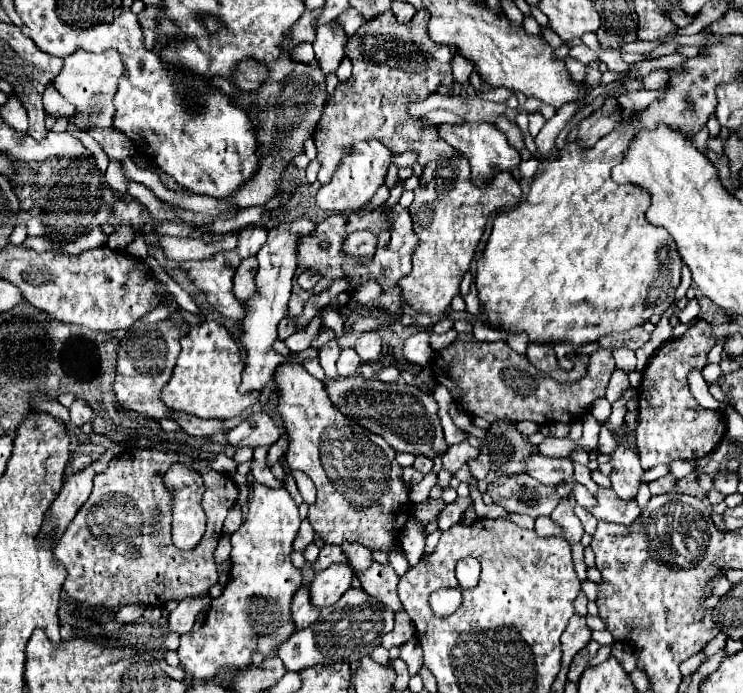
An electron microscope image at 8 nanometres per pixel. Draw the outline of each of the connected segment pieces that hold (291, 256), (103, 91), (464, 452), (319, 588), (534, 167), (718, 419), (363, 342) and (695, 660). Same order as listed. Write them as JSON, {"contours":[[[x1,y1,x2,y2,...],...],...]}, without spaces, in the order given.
{"contours":[[[299,217,299,219,293,219,293,221,279,223,279,225,269,229,267,243,257,253,257,261,259,261,259,269,257,269,257,277,255,277,257,293,249,301,245,301,245,305,249,307,249,317,245,317,245,321,241,321,241,331,243,331,241,343,243,343,243,349,247,351,247,367,245,367,245,373,243,373,243,383,239,387,241,391,263,389,265,383,275,373,277,365,285,361,285,357,277,355,271,349,271,345,277,339,277,323,287,315,291,281,293,281,295,271,297,271,299,239,303,235,309,235,315,227,317,227,317,223,307,219,307,217]],[[113,49,103,53,77,51,73,57,67,57,53,85,75,107,75,115,69,121,77,127,83,127,83,123,99,123,99,127,113,125,113,95,117,91,117,79,123,73,125,67,121,65,121,57]],[[461,441,457,445,451,445,443,455,443,467,451,473,455,473,467,459,477,457,477,447,471,447,467,441]],[[333,563,327,569,319,571,311,581,311,601,317,607,335,605,341,595,351,587,353,569,347,563]],[[530,158,521,163,519,172,522,178,532,178,536,175,540,162,537,158]],[[705,321,693,325,683,337,669,339,649,359,641,385,637,387,639,397,639,427,637,447,641,467,651,469,659,463,671,463,675,459,697,461,715,451,727,431,727,417,721,411,703,409,689,391,687,375,707,365,707,353,713,349,715,337,705,327]],[[365,331,353,349,359,353,363,361,375,361,381,355,381,345,383,341,381,341,379,331]],[[699,653,697,657,689,657,687,661,683,661,681,665,679,665,679,669,681,669,681,673,683,675,689,675,689,673,693,673,693,671,697,671,697,667,703,663,703,655]]]}

